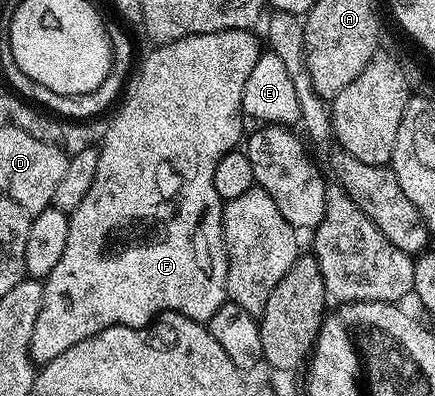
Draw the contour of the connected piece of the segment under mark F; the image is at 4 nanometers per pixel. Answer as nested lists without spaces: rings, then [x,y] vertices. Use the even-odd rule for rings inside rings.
[[[223,30],[186,36],[176,42],[165,42],[152,48],[156,50],[150,51],[145,56],[140,71],[138,71],[138,66],[135,71],[136,79],[134,79],[134,74],[127,87],[126,97],[119,103],[120,111],[113,117],[111,116],[109,131],[106,132],[104,141],[98,146],[100,155],[98,156],[98,172],[94,172],[94,184],[90,184],[90,192],[86,192],[82,204],[78,204],[78,208],[72,211],[68,219],[70,236],[66,236],[66,249],[62,251],[62,260],[54,264],[54,268],[44,282],[42,308],[38,312],[38,320],[34,322],[34,336],[30,340],[33,362],[43,364],[54,360],[62,356],[66,348],[74,348],[74,344],[111,326],[140,328],[148,325],[153,318],[159,318],[160,315],[169,312],[207,324],[210,316],[214,316],[214,312],[222,308],[228,296],[226,288],[228,257],[224,247],[224,207],[218,192],[214,192],[214,168],[218,168],[218,160],[222,160],[222,156],[226,156],[241,145],[242,135],[245,133],[246,115],[242,108],[242,92],[246,89],[246,79],[254,69],[254,64],[258,64],[262,53],[261,39],[256,39],[254,35],[252,30]]]

